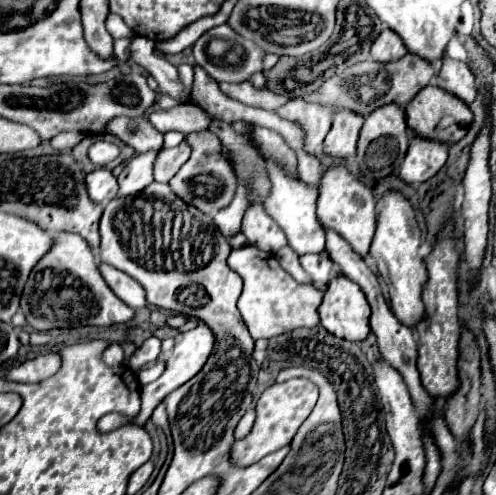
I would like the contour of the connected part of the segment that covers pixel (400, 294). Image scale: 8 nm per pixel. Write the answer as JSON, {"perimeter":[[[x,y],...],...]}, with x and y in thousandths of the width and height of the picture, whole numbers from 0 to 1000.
{"perimeter":[[[802,386],[778,390],[770,398],[770,426],[762,434],[762,459],[758,459],[746,511],[758,523],[762,547],[782,576],[786,616],[790,616],[794,636],[802,640],[810,657],[831,661],[831,665],[843,657],[843,648],[859,640],[851,584],[863,568],[863,543],[859,543],[855,523],[843,515],[843,499],[847,499],[847,463],[839,455],[839,434],[835,434],[831,414]]]}

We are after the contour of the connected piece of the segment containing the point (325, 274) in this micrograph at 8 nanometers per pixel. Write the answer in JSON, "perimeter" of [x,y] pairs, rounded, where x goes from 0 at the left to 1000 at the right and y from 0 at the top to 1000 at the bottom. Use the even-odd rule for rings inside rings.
{"perimeter":[[[657,511],[605,515],[605,535],[633,572],[661,572],[661,564],[669,560],[669,531]]]}

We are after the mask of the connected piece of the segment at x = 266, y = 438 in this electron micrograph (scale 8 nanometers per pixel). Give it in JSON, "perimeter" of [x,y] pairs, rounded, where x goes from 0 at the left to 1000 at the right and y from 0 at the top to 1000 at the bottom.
{"perimeter":[[[585,766],[577,774],[552,774],[548,782],[540,782],[516,814],[516,851],[508,871],[492,887],[476,891],[468,903],[472,935],[508,939],[528,923],[536,923],[540,915],[577,903],[597,879],[601,863],[633,826],[637,806],[641,806],[641,782],[625,766]]]}

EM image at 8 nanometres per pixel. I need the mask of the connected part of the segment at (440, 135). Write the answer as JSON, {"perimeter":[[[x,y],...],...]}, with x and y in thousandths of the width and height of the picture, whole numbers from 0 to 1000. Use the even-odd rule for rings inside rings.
{"perimeter":[[[863,172],[819,212],[819,248],[843,277],[891,289],[919,289],[940,273],[952,248],[952,224],[927,200],[911,196],[907,188],[895,188],[895,180]]]}

